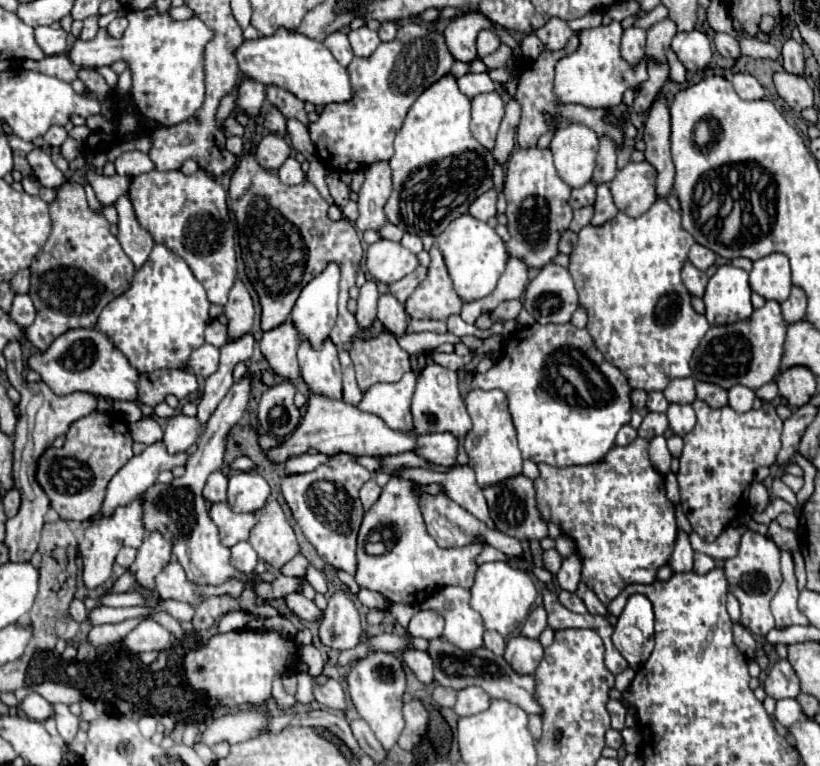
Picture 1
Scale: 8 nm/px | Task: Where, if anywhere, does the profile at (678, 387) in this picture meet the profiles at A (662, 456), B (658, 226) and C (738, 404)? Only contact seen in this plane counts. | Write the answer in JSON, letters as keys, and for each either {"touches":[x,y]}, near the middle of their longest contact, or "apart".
{"A":"apart","B":{"touches":[674,379]},"C":"apart"}

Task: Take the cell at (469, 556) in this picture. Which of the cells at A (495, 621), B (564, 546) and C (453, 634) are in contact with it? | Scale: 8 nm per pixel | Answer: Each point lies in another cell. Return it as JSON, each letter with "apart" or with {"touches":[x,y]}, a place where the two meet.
{"A":{"touches":[474,577]},"B":"apart","C":{"touches":[442,587]}}

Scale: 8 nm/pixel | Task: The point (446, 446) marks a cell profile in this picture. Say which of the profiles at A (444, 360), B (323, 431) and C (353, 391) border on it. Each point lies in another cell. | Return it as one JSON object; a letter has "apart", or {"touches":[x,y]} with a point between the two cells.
{"A":"apart","B":{"touches":[418,444]},"C":"apart"}

